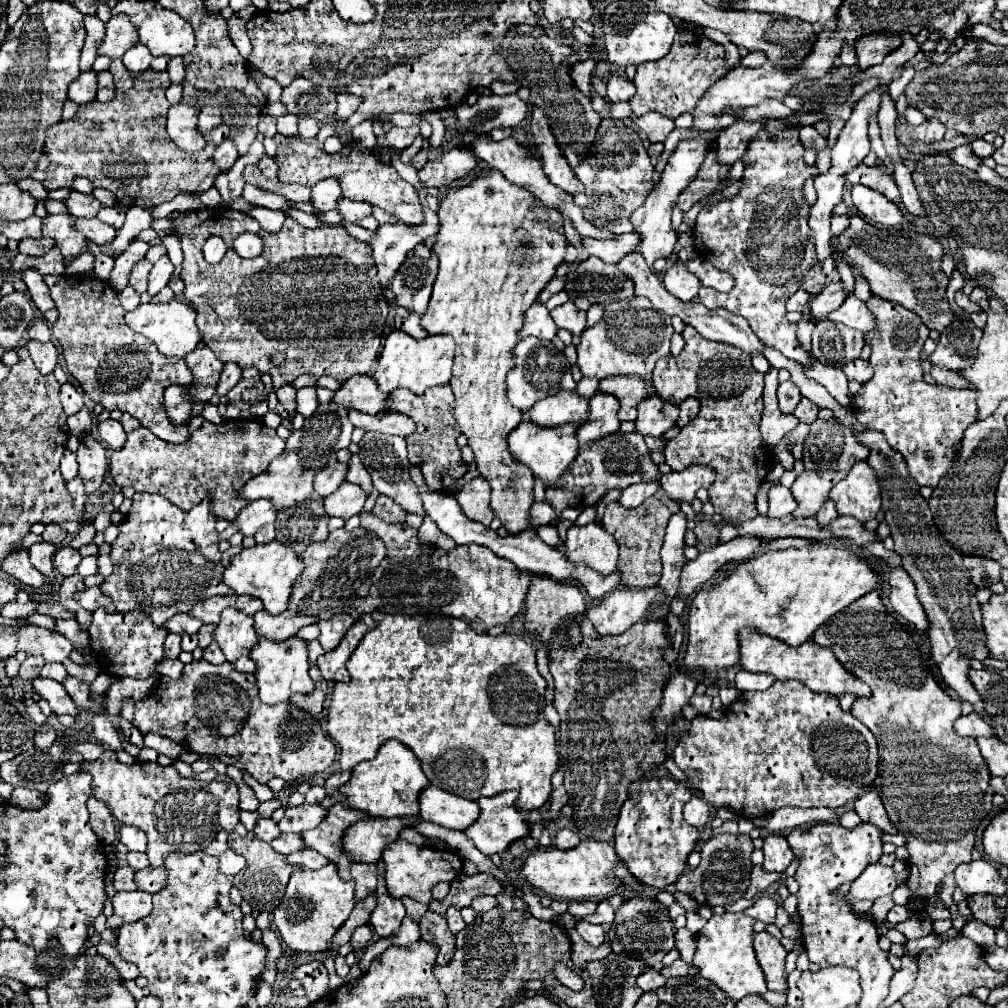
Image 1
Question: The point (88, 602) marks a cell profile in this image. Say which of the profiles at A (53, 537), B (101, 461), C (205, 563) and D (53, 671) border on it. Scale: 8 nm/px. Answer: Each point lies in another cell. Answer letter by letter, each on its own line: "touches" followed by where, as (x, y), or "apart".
A: apart
B: apart
C: touches (108, 597)
D: apart

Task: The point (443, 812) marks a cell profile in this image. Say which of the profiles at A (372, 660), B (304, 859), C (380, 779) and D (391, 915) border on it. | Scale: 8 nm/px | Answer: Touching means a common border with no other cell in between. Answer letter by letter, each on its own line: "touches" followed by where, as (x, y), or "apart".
A: touches (452, 793)
B: apart
C: touches (418, 799)
D: apart

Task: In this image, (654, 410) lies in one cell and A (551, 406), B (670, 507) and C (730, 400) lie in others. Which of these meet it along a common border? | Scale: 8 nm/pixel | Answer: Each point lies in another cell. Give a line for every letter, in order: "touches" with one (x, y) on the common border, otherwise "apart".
A: apart
B: apart
C: touches (666, 400)

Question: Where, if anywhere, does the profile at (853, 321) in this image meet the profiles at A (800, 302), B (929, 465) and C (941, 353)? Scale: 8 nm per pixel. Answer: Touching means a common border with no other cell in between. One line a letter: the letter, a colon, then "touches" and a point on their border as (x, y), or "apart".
A: apart
B: touches (873, 315)
C: apart

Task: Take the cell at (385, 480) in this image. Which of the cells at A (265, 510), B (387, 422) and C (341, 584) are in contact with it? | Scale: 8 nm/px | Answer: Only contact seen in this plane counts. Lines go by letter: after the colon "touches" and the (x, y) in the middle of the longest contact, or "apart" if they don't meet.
A: apart
B: touches (384, 433)
C: apart

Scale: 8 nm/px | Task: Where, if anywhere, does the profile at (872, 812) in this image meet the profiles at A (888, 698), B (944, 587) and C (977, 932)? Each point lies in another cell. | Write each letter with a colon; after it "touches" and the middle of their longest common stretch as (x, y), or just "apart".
A: touches (884, 807)
B: apart
C: apart

